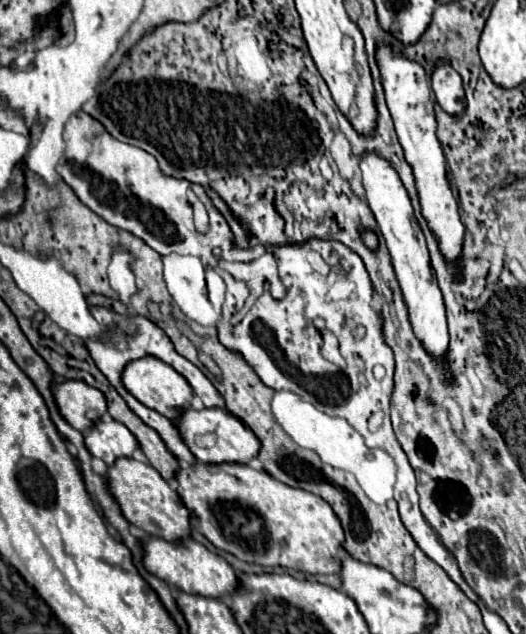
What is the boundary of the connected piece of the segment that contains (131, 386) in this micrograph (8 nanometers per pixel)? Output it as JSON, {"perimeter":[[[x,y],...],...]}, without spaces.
{"perimeter":[[[159,358],[131,360],[123,368],[123,378],[121,380],[123,380],[123,386],[127,388],[127,392],[131,392],[141,404],[157,410],[159,414],[163,414],[169,420],[177,418],[181,414],[181,410],[187,410],[189,402],[191,402],[191,396],[193,396],[187,380],[181,374],[177,374],[171,366],[167,366],[165,362],[159,362]]]}

